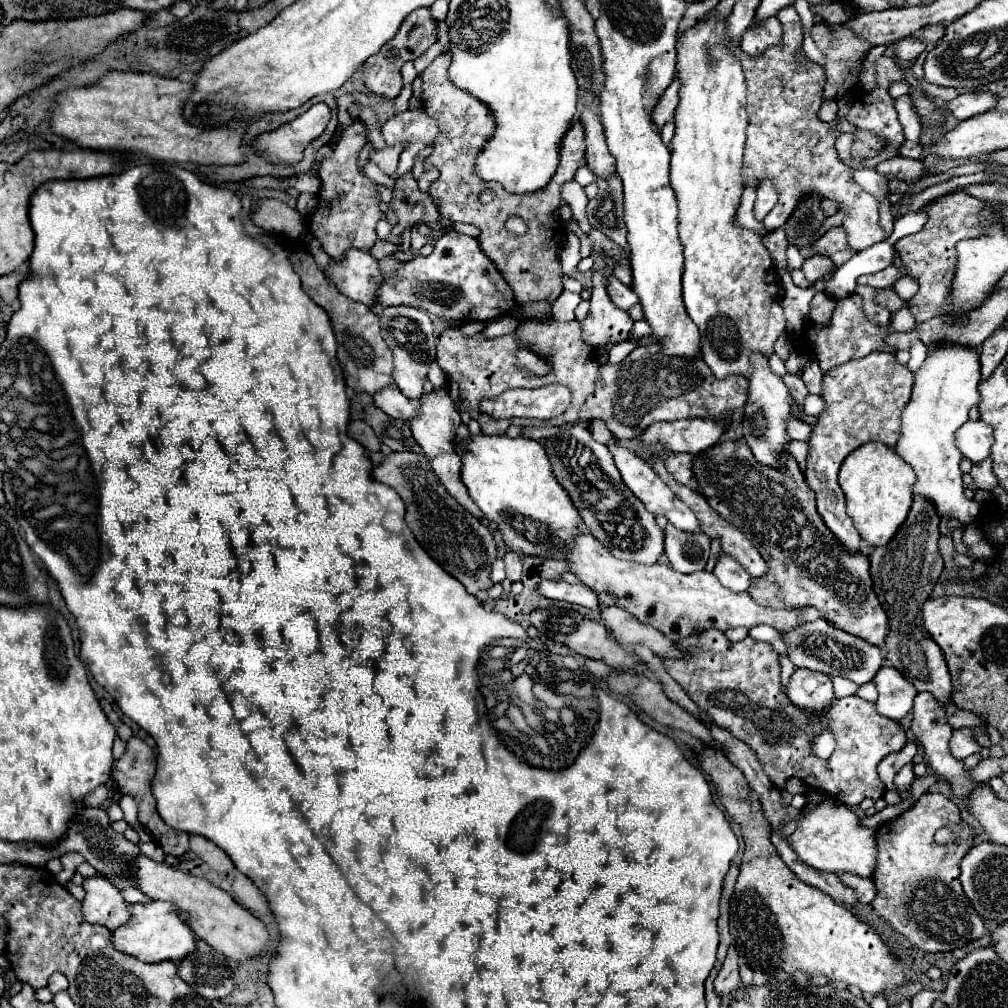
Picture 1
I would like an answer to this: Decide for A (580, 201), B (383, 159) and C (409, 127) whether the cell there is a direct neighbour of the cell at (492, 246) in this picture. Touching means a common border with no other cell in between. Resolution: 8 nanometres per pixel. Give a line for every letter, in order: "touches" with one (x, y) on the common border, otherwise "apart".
A: touches (562, 186)
B: apart
C: touches (435, 121)

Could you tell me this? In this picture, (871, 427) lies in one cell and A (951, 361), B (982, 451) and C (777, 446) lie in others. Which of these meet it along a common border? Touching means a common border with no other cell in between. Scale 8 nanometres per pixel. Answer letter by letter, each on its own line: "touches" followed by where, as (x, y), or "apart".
A: touches (904, 409)
B: apart
C: apart

